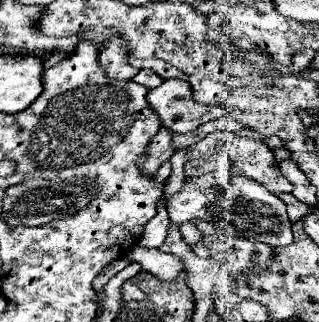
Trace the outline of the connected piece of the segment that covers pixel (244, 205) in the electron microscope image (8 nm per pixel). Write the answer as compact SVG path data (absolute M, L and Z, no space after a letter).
M233 176L227 188L205 188L201 186L199 178L185 180L181 192L177 192L167 202L167 212L171 218L171 224L183 224L191 220L207 220L219 228L233 230L237 236L253 238L259 242L265 242L269 246L287 246L293 242L291 232L291 220L287 216L287 206L281 198L271 194L263 184L253 182L247 176Z

